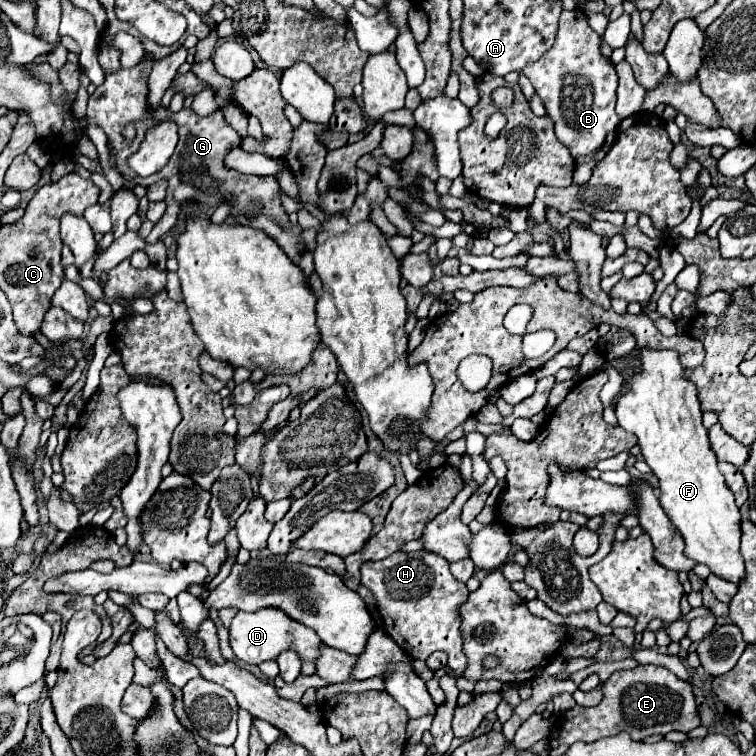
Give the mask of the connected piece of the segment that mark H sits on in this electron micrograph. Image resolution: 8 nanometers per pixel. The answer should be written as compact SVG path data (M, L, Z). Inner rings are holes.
M428 550L394 552L384 560L362 564L360 572L362 586L376 598L384 632L408 656L418 660L426 660L434 650L446 652L450 670L462 676L466 670L466 656L462 652L460 606L466 602L468 590L466 584L450 574L446 558L430 554Z

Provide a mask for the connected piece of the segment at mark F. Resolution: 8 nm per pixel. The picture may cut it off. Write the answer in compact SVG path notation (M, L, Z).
M636 348L638 354L638 372L620 370L624 378L626 392L616 398L616 418L618 424L638 438L638 446L646 464L652 468L654 476L660 482L660 504L666 510L672 524L680 530L686 542L686 556L710 566L712 574L722 576L730 582L744 578L744 558L740 554L740 510L734 504L734 494L724 484L724 478L718 470L716 454L708 442L708 430L702 424L702 408L696 396L696 386L684 378L684 368L678 360L676 350L650 350Z

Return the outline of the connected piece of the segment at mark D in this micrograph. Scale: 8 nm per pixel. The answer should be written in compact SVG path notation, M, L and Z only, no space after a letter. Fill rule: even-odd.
M262 608L258 612L238 612L230 624L230 646L238 660L246 664L260 664L264 660L276 660L282 650L298 650L302 662L314 662L318 658L318 646L322 640L300 622L292 620L278 608Z

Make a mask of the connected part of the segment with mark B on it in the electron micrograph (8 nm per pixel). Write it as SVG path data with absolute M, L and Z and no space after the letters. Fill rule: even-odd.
M564 10L554 46L522 72L542 98L548 116L554 120L558 140L570 148L572 156L594 152L602 146L606 134L616 130L620 118L614 112L618 76L610 58L600 52L600 36L588 26L584 10Z

